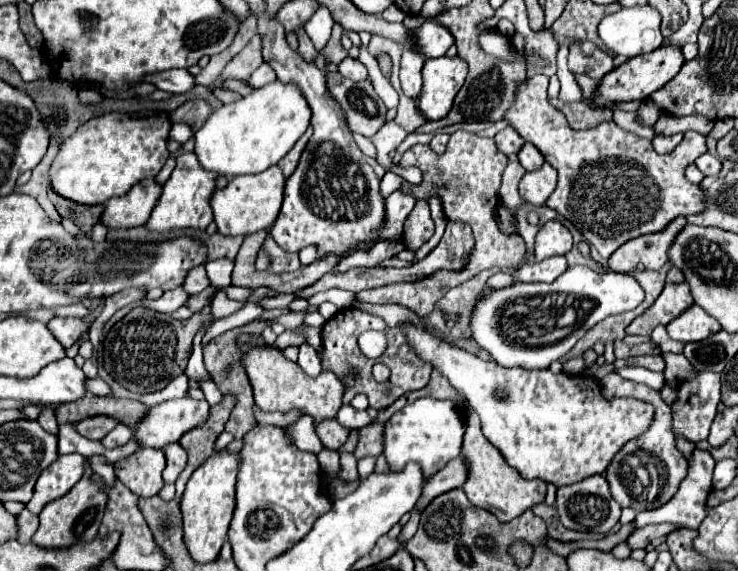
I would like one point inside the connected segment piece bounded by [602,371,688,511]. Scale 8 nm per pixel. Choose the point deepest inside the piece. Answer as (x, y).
(645, 474)

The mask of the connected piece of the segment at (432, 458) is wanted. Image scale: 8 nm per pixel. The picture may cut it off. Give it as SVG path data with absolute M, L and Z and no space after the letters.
M422 397L396 411L384 429L384 455L392 471L402 471L408 461L422 465L426 479L434 475L444 463L460 455L462 437L466 431L464 409L452 401Z

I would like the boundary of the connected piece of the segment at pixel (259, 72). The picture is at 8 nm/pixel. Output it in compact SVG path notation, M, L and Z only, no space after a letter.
M262 63L248 79L246 79L246 85L248 87L262 87L262 85L266 85L266 83L270 83L270 81L274 81L276 79L276 73L274 73L274 69L270 69L270 65L266 65L266 63Z

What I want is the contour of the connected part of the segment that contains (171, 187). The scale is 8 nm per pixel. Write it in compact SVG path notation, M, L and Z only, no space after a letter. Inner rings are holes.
M184 153L176 161L178 161L176 169L172 171L170 179L164 183L162 197L154 207L146 225L152 231L170 231L170 229L186 229L186 227L204 231L212 221L210 195L214 195L216 191L218 175L214 175L214 171L202 171L202 165L198 163L198 157L194 153Z

